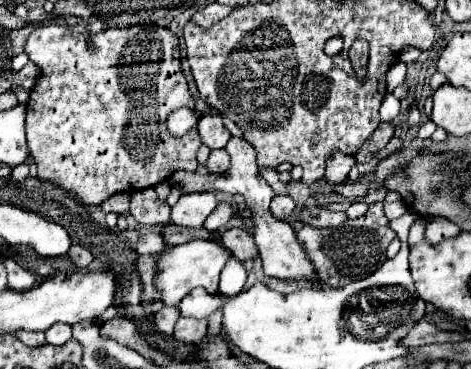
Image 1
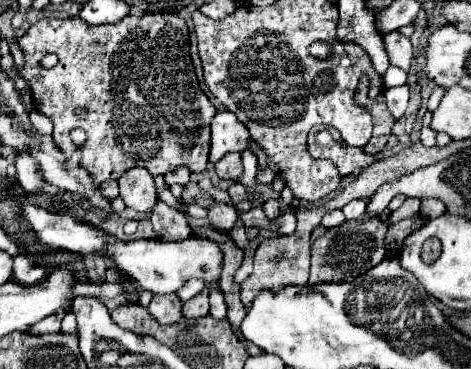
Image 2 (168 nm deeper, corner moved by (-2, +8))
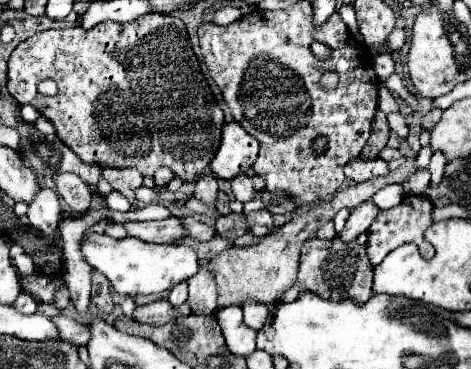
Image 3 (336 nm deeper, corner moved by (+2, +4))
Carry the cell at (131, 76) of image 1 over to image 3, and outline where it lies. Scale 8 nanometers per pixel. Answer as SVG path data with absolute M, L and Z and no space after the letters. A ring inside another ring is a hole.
M151 12L127 24L101 22L91 30L83 30L81 26L45 30L23 40L11 52L7 64L9 92L19 104L29 102L51 120L57 138L85 164L97 164L101 168L137 168L143 176L153 176L157 168L167 166L181 180L193 182L217 152L223 110L217 106L201 74L185 24L171 14ZM49 78L53 78L59 88L55 96L43 96L37 90L37 84Z

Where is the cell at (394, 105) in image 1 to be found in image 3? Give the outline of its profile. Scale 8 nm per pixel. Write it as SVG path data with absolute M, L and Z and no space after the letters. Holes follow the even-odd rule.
M391 112L389 116L387 116L387 122L389 122L389 128L395 132L395 134L399 134L401 138L407 138L407 124L405 124L405 118L401 116L401 112Z

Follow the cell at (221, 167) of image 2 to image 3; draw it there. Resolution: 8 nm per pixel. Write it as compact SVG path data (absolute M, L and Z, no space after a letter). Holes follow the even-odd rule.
M239 174L239 176L231 178L229 182L231 182L231 190L233 190L233 194L235 194L235 198L237 198L239 202L251 200L255 188L253 188L253 182L251 182L251 178L249 178L247 174Z

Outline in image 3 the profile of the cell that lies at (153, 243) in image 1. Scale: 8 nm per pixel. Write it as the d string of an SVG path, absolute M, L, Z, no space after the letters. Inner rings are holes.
M191 216L181 218L181 226L185 228L187 236L191 236L195 240L211 240L215 236L215 228L213 226L207 226L207 224L191 218Z

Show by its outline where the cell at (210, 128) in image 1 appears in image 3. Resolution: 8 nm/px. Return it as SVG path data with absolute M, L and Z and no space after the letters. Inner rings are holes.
M229 122L223 124L221 144L209 168L217 174L217 178L231 180L237 174L245 174L253 166L257 152L257 140L253 140L253 136L249 136L237 122Z

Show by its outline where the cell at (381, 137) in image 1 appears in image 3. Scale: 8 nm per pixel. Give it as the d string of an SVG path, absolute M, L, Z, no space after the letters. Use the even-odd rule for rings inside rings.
M377 110L375 118L373 118L373 130L371 130L371 138L367 140L361 156L363 158L377 158L379 152L385 148L389 138L389 126L387 126L387 118L385 112Z

